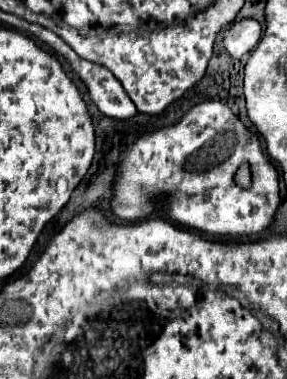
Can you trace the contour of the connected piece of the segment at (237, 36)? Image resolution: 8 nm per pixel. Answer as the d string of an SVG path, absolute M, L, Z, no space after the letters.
M243 18L239 22L233 22L223 32L223 46L233 58L241 58L243 54L251 52L261 38L261 26L253 18Z

